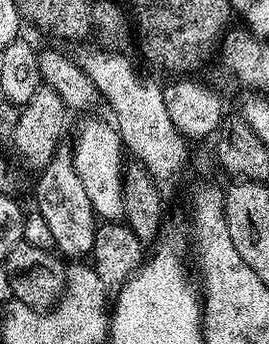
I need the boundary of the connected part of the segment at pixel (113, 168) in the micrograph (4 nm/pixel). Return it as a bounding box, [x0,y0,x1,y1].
[72,120,125,222]

